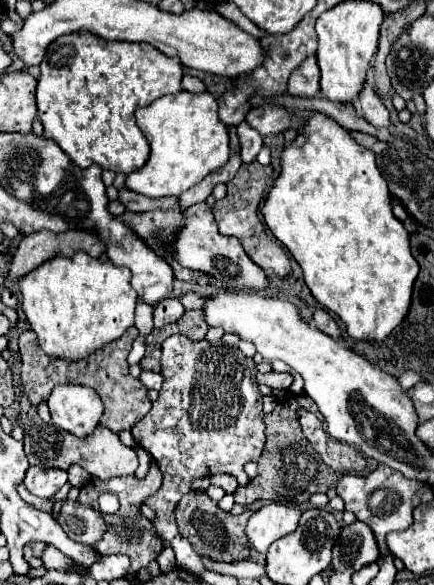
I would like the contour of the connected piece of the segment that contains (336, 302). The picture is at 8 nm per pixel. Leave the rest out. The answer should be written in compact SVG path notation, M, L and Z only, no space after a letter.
M316 112L298 136L282 150L282 168L264 200L262 216L276 240L292 254L304 272L312 296L330 312L338 314L354 340L382 342L408 314L412 284L418 262L412 258L408 232L392 214L392 196L382 178L376 158L356 144L348 130L334 118Z

